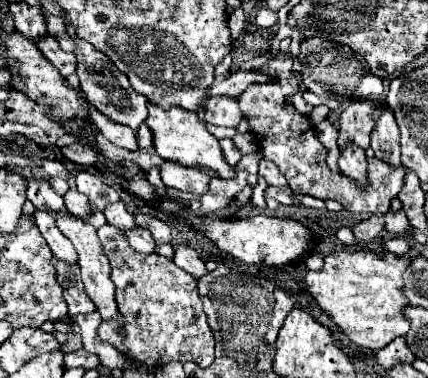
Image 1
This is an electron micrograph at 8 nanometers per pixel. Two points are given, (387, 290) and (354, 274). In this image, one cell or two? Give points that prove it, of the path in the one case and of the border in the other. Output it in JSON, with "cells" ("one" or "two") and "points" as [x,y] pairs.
{"cells":"one","points":[[363,279]]}

